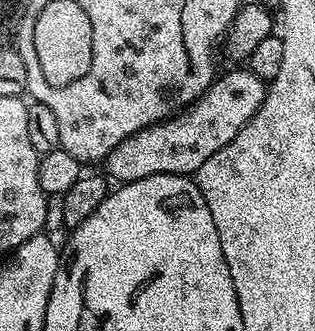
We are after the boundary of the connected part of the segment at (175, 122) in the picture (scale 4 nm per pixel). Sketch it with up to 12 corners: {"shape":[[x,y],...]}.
{"shape":[[236,66],[191,107],[102,162],[122,185],[191,177],[258,114],[266,84]]}

